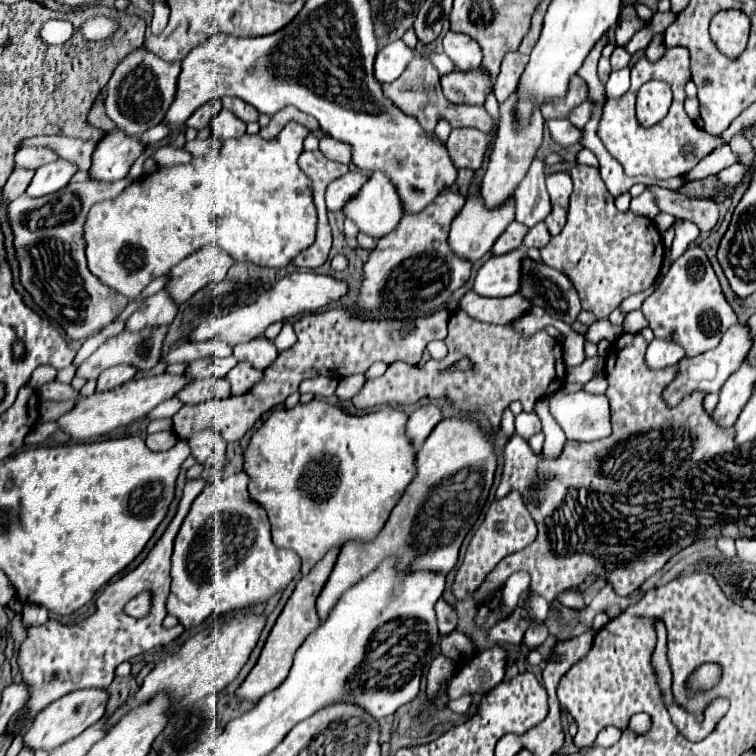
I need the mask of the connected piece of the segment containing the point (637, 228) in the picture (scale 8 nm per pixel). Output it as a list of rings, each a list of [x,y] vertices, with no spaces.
[[[577,164],[569,170],[575,184],[567,224],[559,236],[541,248],[547,266],[563,272],[573,280],[581,306],[597,318],[609,318],[619,304],[631,294],[647,290],[661,272],[665,246],[657,224],[633,212],[619,212],[613,196],[605,188],[599,170]]]

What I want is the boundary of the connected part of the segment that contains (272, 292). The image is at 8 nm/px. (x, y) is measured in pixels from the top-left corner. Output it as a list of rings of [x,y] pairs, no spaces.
[[[293,272],[293,274],[277,280],[273,284],[273,288],[269,288],[269,292],[263,292],[253,304],[237,308],[231,314],[223,316],[216,317],[213,313],[207,315],[195,328],[195,332],[189,336],[189,340],[201,342],[201,340],[217,338],[217,340],[223,340],[233,346],[241,344],[241,342],[251,342],[251,340],[263,336],[267,326],[271,326],[275,322],[289,322],[291,318],[295,318],[299,314],[317,314],[317,312],[327,310],[333,302],[339,302],[347,294],[347,290],[349,290],[347,282],[327,276],[327,274]]]

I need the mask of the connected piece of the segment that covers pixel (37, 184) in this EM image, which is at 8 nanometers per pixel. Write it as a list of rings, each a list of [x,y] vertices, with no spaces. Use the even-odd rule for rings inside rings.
[[[57,158],[55,162],[49,162],[49,164],[37,168],[37,172],[35,172],[31,184],[27,186],[25,194],[31,198],[53,194],[53,192],[65,188],[65,184],[71,182],[75,172],[77,172],[77,166],[73,162]]]

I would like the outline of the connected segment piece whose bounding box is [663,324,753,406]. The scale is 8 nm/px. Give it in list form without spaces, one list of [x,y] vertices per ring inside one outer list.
[[[735,324],[733,328],[729,328],[723,336],[723,340],[719,342],[717,348],[707,350],[695,358],[683,358],[679,362],[679,374],[677,380],[671,382],[671,386],[663,392],[663,398],[669,406],[677,406],[677,402],[695,392],[695,390],[705,390],[705,392],[719,392],[719,388],[725,384],[725,380],[743,364],[745,356],[749,354],[749,348],[753,346],[753,336],[749,332],[749,326],[745,324]]]

